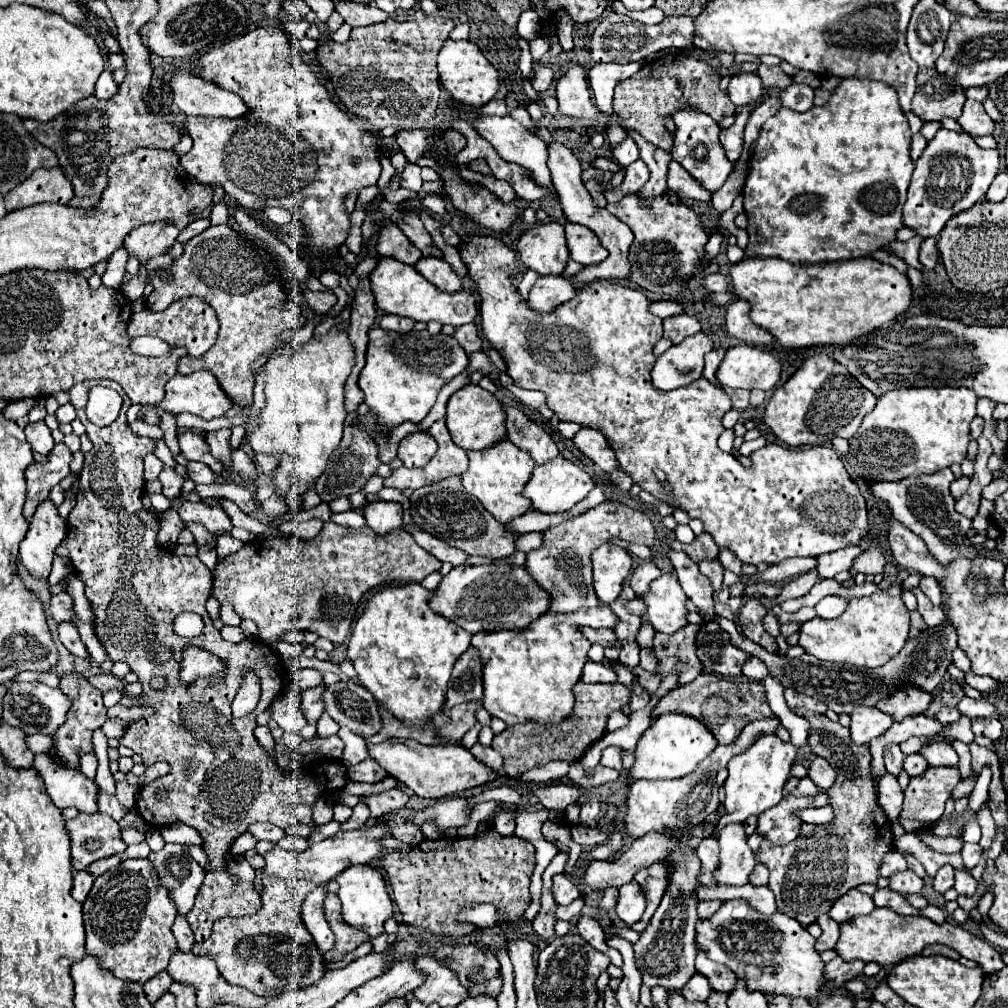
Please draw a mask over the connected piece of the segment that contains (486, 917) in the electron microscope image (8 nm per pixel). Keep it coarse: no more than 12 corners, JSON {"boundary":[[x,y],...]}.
{"boundary":[[488,904],[462,908],[460,922],[470,922],[480,930],[492,928],[496,908]]}

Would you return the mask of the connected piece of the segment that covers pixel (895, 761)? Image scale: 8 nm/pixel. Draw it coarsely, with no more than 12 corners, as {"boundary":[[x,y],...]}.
{"boundary":[[898,744],[884,748],[884,764],[890,774],[900,774],[904,754]]}

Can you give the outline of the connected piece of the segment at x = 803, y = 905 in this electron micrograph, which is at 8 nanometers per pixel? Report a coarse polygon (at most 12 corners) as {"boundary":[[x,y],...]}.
{"boundary":[[824,714],[810,752],[832,762],[834,818],[762,840],[778,912],[806,928],[878,882],[894,848],[870,748]]}

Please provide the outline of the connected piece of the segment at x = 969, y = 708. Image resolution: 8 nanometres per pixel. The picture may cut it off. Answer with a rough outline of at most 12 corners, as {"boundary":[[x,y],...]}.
{"boundary":[[962,698],[960,714],[968,718],[1000,718],[994,704]]}

